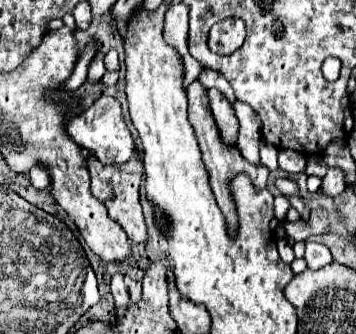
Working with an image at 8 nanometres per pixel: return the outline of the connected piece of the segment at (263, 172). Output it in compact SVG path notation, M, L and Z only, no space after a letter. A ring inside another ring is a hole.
M198 82L190 84L190 86L186 88L186 94L188 94L188 116L190 116L190 124L192 124L194 130L196 130L196 136L198 136L198 142L200 142L200 150L202 150L202 160L204 160L208 172L210 172L210 186L212 186L212 190L214 190L214 196L216 196L216 202L218 202L218 206L220 206L220 210L222 210L224 216L226 216L226 222L228 222L230 234L232 234L232 230L236 228L234 224L238 222L238 216L236 216L236 210L234 210L234 200L232 200L232 196L230 196L228 184L232 182L232 178L234 178L238 172L246 172L246 174L252 178L252 184L254 184L258 190L262 190L262 188L266 188L266 180L268 180L270 170L268 170L264 164L250 164L250 162L238 152L236 146L230 146L230 144L226 144L226 142L222 140L220 130L216 128L216 120L214 120L214 116L212 116L212 112L210 112L210 106L208 106L206 90L204 90Z

